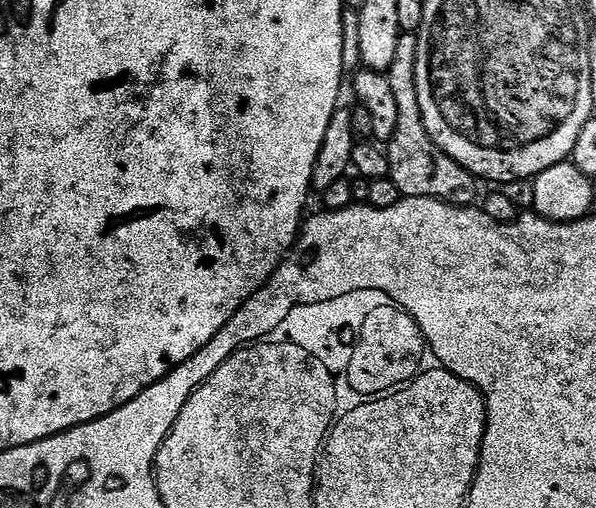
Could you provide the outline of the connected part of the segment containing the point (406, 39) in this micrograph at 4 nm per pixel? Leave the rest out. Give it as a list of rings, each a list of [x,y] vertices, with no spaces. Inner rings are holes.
[[[402,32],[399,44],[395,46],[395,58],[388,70],[391,90],[395,93],[399,123],[395,134],[387,142],[389,153],[389,179],[399,186],[402,197],[418,196],[435,198],[445,204],[469,206],[477,196],[478,177],[470,174],[459,162],[452,160],[445,151],[427,134],[423,114],[419,110],[419,94],[415,86],[415,58],[417,57],[416,32]]]

